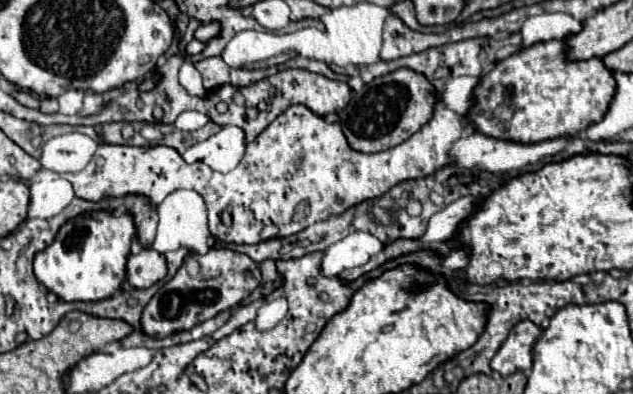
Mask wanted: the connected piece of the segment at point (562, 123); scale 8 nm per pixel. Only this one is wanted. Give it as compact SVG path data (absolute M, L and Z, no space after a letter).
M547 41L531 47L523 47L503 61L497 61L495 69L481 75L479 85L473 91L471 123L477 133L493 139L515 141L515 143L539 143L557 137L575 137L579 131L587 129L591 123L601 121L615 93L613 73L603 65L601 59L593 57L589 61L565 61L563 41Z

